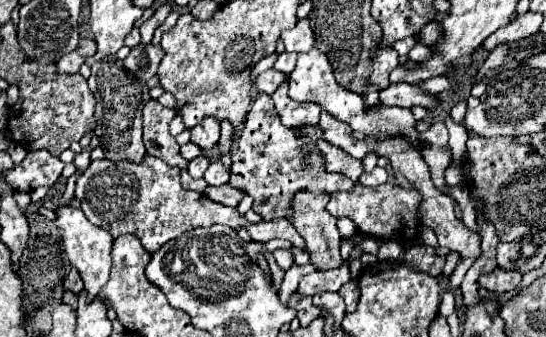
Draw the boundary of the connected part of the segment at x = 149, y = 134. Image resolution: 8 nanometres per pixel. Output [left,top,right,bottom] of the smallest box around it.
[144,99,188,169]

